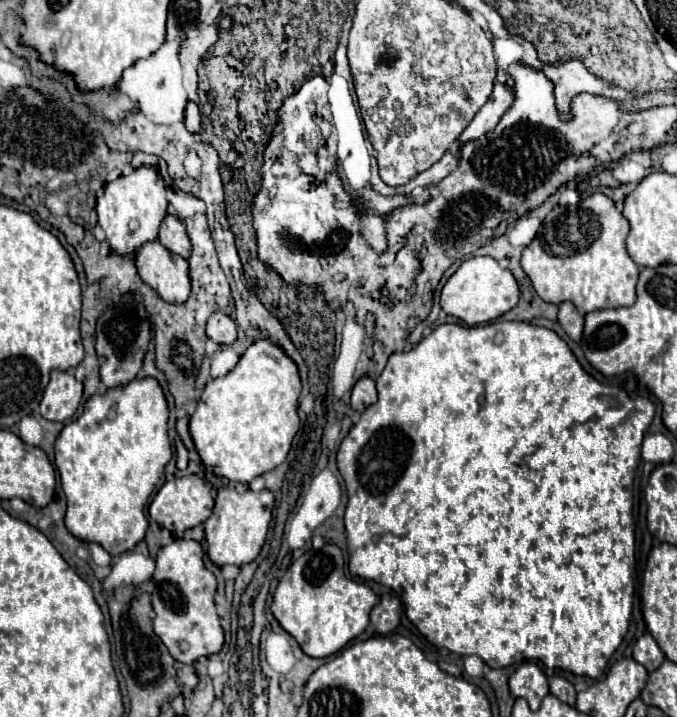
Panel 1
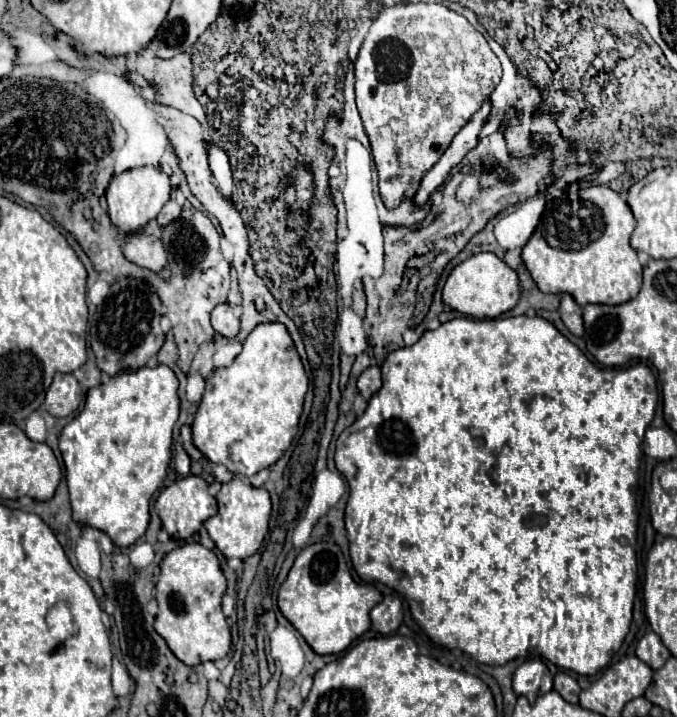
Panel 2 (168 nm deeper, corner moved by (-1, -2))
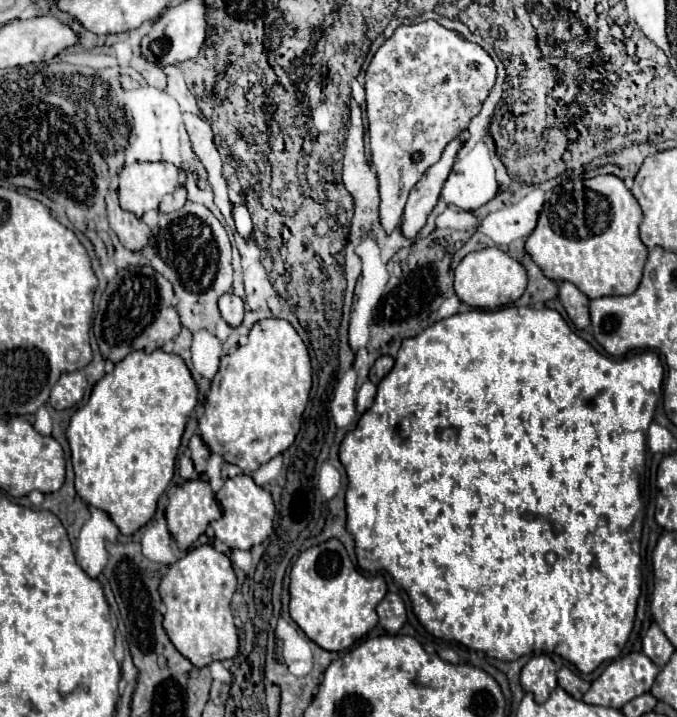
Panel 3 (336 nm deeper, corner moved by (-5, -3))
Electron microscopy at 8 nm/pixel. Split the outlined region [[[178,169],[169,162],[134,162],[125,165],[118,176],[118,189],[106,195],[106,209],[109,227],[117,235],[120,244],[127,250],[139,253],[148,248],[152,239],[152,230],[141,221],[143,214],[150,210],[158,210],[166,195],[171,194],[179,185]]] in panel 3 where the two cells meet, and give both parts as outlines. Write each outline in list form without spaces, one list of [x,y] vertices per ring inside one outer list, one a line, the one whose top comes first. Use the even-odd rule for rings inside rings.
[[[134,162],[125,165],[118,176],[118,202],[122,210],[141,219],[150,210],[158,210],[166,195],[179,185],[178,169],[169,162]]]
[[[112,190],[106,195],[106,209],[109,227],[117,235],[120,244],[127,250],[139,253],[148,248],[152,239],[152,230],[132,212],[122,210],[118,202],[118,191]]]

